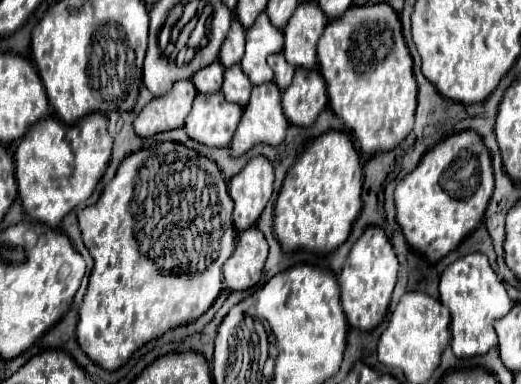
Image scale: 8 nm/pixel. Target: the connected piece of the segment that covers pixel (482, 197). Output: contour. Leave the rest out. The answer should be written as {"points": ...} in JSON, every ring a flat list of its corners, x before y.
{"points":[[461,131,461,133,455,133,455,135,447,137,445,141,437,143,431,151,427,151,427,153,423,155,421,163,417,165,417,169,411,171,411,173,401,181,401,185,397,185,397,193,395,193,395,201,397,201,397,223,401,225,401,231,403,231,405,239,407,239,407,243,409,243,409,247,411,247,413,251,425,255,431,263,437,263,437,261,443,259,447,253,451,253,451,251,479,225,479,221,481,221,481,217,483,217,483,213,485,213,485,209,487,209,487,203,489,203,489,199,491,199,491,193,493,193,493,169,491,169,489,149,485,147,483,139,481,139,475,131]]}

